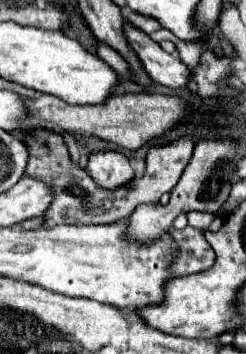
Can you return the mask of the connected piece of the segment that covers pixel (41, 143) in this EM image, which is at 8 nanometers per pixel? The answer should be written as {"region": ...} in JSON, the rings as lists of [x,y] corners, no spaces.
{"region":[[[41,129],[41,133],[19,133],[19,139],[27,145],[29,151],[25,173],[37,181],[45,181],[53,193],[53,203],[43,215],[43,227],[55,227],[59,223],[111,225],[129,217],[141,203],[159,203],[161,195],[177,185],[193,155],[193,141],[189,135],[183,135],[165,145],[155,145],[147,153],[147,169],[143,177],[135,177],[133,181],[121,185],[121,189],[101,189],[93,177],[89,177],[87,169],[73,163],[65,139],[59,133]]]}

